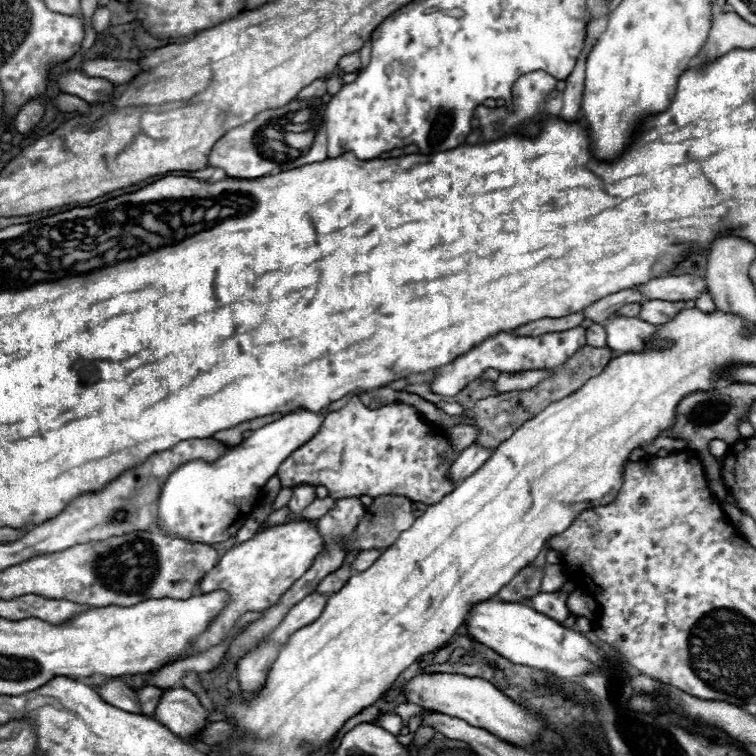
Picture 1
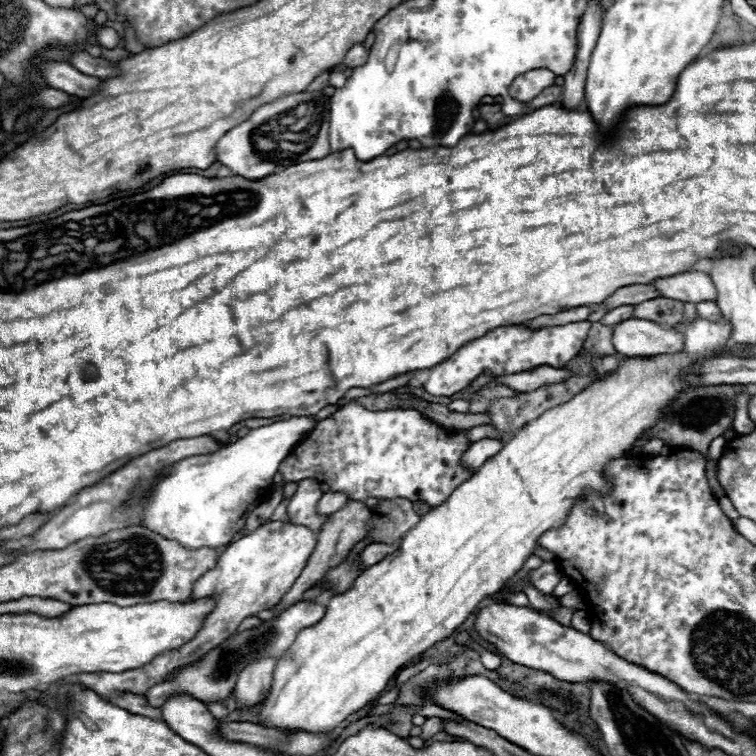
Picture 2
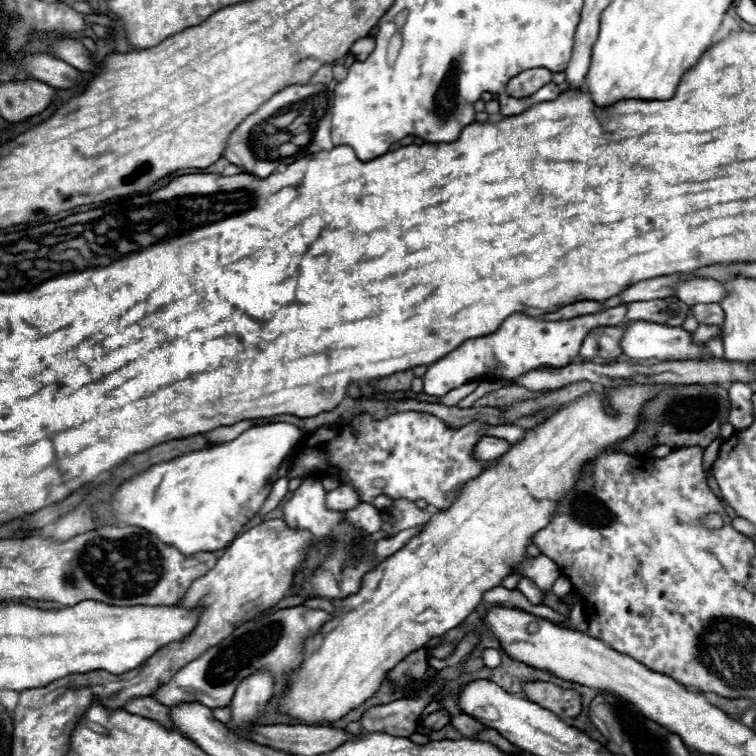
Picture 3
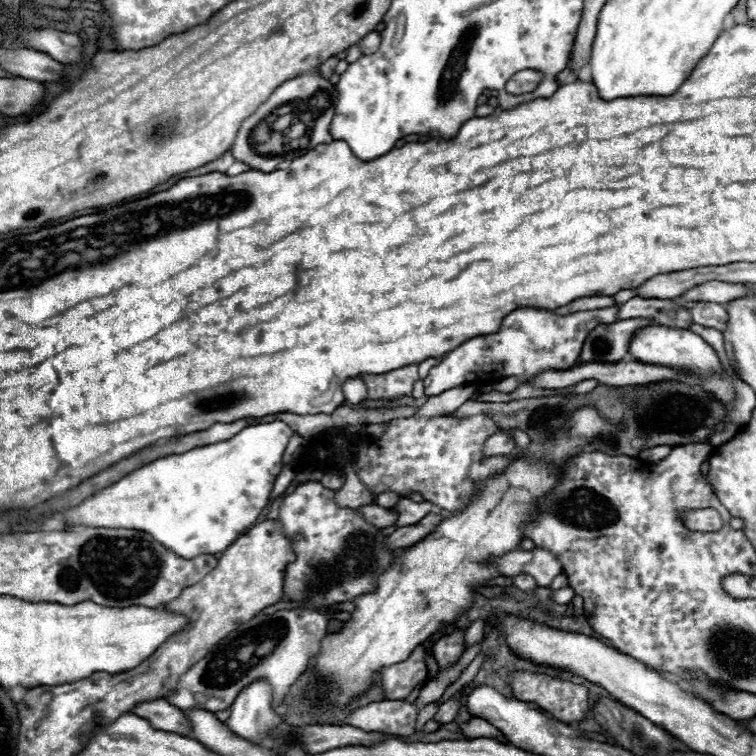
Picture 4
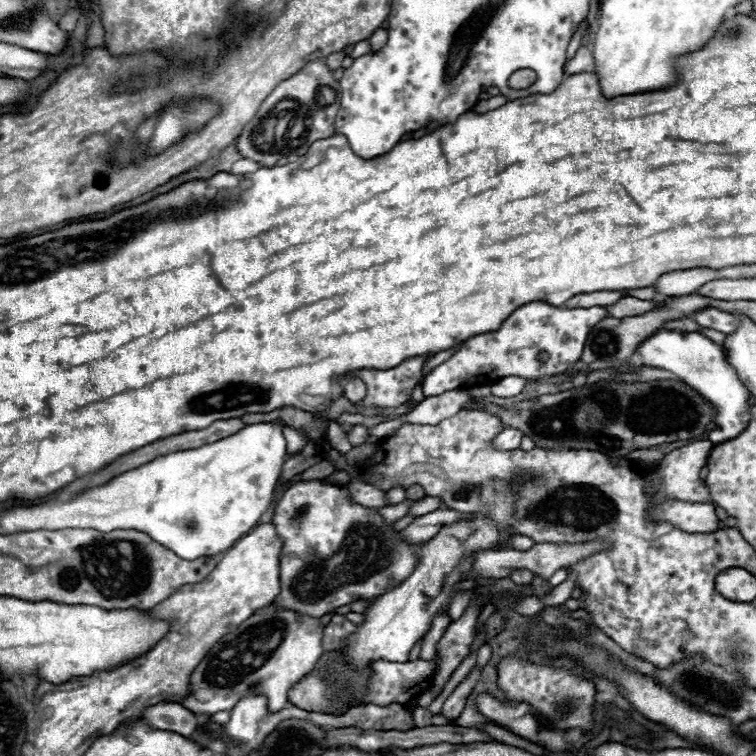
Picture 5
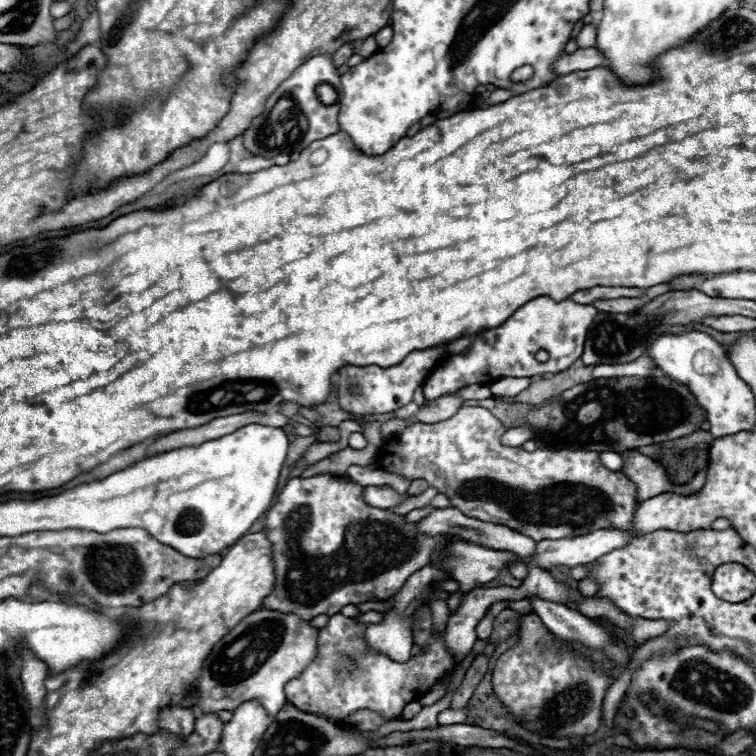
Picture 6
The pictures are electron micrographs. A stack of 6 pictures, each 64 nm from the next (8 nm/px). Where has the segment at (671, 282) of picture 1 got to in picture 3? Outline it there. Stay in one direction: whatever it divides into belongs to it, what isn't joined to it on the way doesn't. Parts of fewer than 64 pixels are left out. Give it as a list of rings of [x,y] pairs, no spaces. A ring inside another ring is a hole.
[[[684,278],[682,282],[674,284],[674,296],[682,300],[688,306],[694,304],[710,304],[710,302],[720,302],[726,292],[720,282],[716,280],[694,280],[694,278]]]

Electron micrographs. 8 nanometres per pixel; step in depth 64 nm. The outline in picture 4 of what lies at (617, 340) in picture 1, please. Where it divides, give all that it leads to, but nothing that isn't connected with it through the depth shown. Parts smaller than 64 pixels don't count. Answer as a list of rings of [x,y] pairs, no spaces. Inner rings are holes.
[[[646,326],[646,328],[638,328],[638,332],[634,332],[634,336],[630,338],[630,356],[634,356],[636,360],[642,360],[644,364],[662,364],[662,366],[684,366],[684,368],[692,368],[698,372],[698,382],[702,384],[704,390],[712,392],[716,398],[720,398],[728,408],[734,400],[734,388],[732,388],[732,380],[730,376],[724,372],[716,352],[712,350],[710,344],[706,344],[698,334],[690,332],[690,330],[680,330],[680,328],[668,328],[668,326]]]

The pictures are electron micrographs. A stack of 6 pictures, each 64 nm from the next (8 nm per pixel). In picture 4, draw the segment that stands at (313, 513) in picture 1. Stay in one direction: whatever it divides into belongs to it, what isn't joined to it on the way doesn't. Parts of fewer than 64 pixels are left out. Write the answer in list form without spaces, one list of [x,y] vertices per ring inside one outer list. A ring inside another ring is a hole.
[[[338,464],[338,468],[344,470],[346,482],[344,482],[344,486],[342,486],[340,490],[336,490],[336,494],[334,494],[336,506],[356,510],[356,508],[366,506],[366,504],[376,504],[376,496],[372,496],[372,494],[368,492],[368,488],[358,480],[358,476],[356,476],[350,468],[346,468],[344,464]]]

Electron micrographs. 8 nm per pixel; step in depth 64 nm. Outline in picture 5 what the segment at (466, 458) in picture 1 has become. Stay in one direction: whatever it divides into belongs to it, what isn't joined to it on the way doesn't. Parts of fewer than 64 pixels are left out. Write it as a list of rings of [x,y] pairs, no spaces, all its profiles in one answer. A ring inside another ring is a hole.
[[[504,428],[494,440],[494,448],[498,450],[514,450],[520,446],[520,438],[522,438],[522,432],[520,430],[514,430],[514,428]]]

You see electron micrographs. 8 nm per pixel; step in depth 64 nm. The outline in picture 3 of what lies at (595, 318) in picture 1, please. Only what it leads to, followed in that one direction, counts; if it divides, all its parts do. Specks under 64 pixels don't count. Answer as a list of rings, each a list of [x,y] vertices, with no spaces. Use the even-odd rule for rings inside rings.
[[[672,274],[672,276],[658,276],[652,280],[644,280],[638,284],[628,286],[620,298],[622,304],[630,304],[634,300],[654,300],[654,298],[668,298],[672,296],[672,284],[680,278],[680,274]]]

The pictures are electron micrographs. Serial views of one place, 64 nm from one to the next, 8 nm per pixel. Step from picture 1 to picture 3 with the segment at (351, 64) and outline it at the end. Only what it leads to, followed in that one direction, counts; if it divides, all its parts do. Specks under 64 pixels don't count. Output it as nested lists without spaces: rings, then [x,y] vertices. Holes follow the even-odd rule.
[[[366,36],[366,38],[354,42],[354,46],[350,48],[350,54],[354,54],[356,62],[362,62],[362,60],[366,60],[372,54],[372,50],[374,50],[374,38]]]

